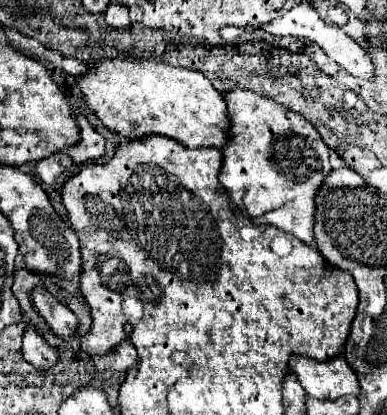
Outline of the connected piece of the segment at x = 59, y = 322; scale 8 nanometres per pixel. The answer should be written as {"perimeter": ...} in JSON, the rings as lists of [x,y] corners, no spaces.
{"perimeter":[[[38,285],[32,291],[32,301],[38,307],[38,313],[46,319],[48,327],[52,327],[52,331],[58,337],[68,339],[76,331],[76,325],[78,325],[76,315],[72,315],[70,309],[66,305],[58,303],[56,299],[42,299],[42,295],[46,295],[46,289],[42,285]]]}

